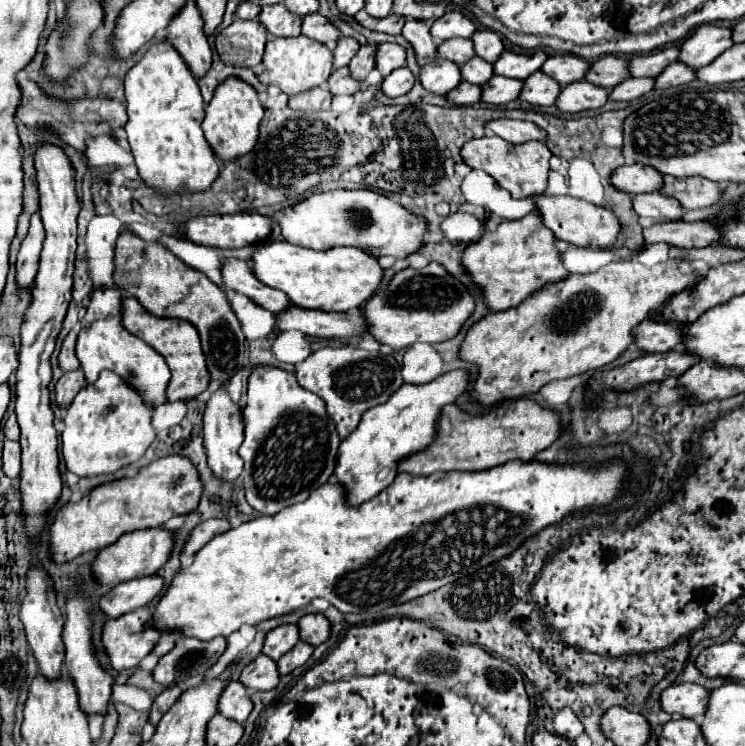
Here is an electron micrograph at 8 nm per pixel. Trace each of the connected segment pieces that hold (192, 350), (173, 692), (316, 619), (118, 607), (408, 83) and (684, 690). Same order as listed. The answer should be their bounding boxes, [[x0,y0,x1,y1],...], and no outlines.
[[122,297,210,401],[150,685,182,725],[298,613,332,647],[100,575,162,619],[382,67,414,97],[660,683,710,721]]

